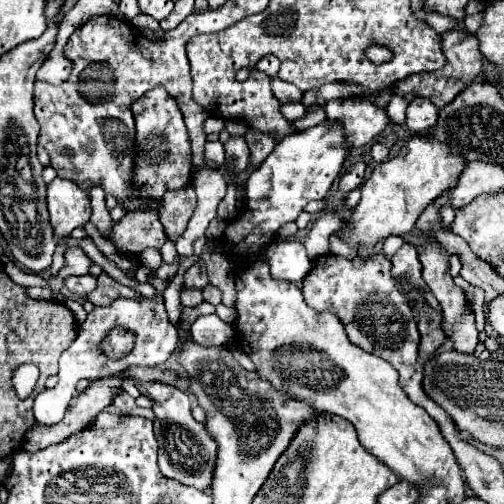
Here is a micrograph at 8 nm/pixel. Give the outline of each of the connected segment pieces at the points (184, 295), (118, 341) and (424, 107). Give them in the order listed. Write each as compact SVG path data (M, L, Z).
M181 288L181 304L183 306L197 306L203 302L203 296L201 296L201 290L199 288Z
M113 330L107 340L103 342L103 350L107 356L111 358L121 358L123 354L127 354L127 350L131 350L131 342L133 342L133 334L127 330Z
M417 96L407 106L405 126L415 134L427 132L435 124L435 114L437 114L437 108L431 104L431 100Z

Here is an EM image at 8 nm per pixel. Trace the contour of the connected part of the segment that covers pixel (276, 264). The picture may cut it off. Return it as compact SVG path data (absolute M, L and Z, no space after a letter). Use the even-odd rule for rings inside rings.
M298 240L273 242L259 252L259 258L269 264L271 278L275 280L299 282L311 270L305 246Z

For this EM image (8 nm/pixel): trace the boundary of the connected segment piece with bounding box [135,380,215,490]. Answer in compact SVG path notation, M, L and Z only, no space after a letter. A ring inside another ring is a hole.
M137 382L139 392L153 400L153 412L157 416L155 434L159 438L159 468L163 476L175 478L183 484L207 490L211 484L211 470L215 464L215 442L207 438L201 422L195 422L191 416L191 400L187 392L181 392L175 386L161 382Z

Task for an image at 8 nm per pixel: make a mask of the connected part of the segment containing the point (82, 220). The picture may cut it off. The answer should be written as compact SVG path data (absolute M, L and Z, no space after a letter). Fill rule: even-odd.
M55 178L51 184L47 184L47 210L53 234L57 238L65 238L73 228L87 224L91 214L87 194L83 194L75 182L61 178Z

